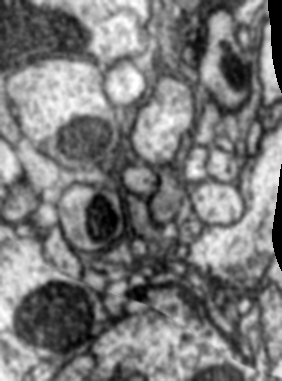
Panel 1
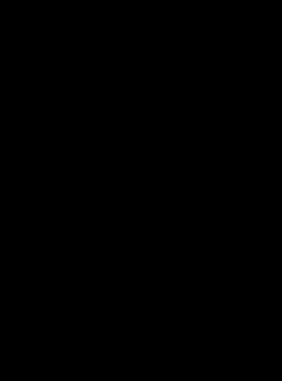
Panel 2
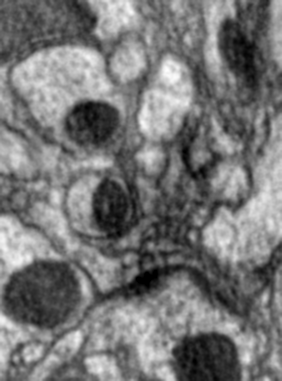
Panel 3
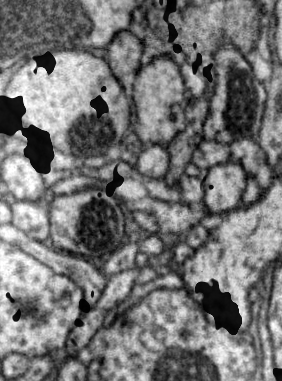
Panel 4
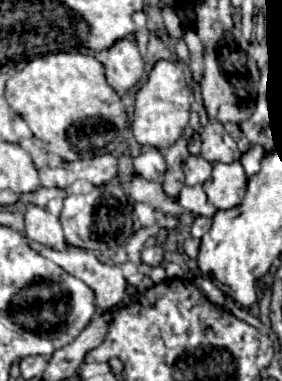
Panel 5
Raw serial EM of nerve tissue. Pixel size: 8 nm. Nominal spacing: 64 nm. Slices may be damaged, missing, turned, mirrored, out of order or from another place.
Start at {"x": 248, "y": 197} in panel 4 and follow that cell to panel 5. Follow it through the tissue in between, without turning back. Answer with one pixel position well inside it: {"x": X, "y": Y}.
{"x": 252, "y": 160}

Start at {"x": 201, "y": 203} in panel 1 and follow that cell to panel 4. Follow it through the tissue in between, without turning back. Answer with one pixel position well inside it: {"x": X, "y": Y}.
{"x": 224, "y": 184}

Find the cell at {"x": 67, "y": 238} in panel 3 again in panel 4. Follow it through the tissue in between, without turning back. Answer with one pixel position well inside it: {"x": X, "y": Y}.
{"x": 28, "y": 217}

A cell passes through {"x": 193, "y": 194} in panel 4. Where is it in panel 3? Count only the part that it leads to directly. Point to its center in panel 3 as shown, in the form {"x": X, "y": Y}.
{"x": 199, "y": 157}

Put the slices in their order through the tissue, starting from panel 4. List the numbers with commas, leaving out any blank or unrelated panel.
4, 5, 3, 1

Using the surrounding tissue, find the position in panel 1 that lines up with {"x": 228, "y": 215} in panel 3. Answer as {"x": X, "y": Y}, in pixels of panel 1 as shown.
{"x": 219, "y": 233}

